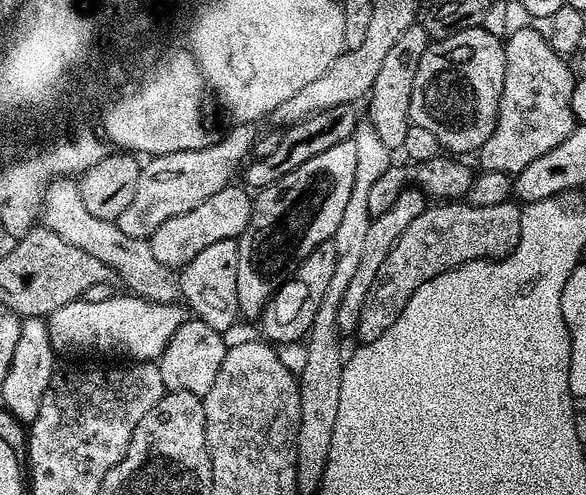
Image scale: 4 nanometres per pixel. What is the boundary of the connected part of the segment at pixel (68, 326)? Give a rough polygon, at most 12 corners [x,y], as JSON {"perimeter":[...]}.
{"perimeter":[[114,294],[47,317],[52,349],[152,362],[179,303]]}

